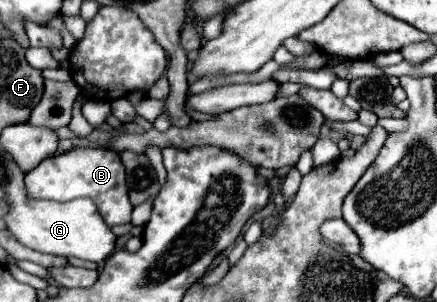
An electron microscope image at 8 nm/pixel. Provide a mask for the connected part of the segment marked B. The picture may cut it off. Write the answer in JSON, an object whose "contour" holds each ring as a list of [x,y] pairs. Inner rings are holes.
{"contour":[[[74,148],[66,154],[46,158],[32,172],[26,174],[26,192],[34,200],[68,202],[74,198],[90,198],[98,206],[108,226],[130,222],[132,204],[128,200],[128,188],[124,178],[124,166],[116,152],[104,148]]]}

